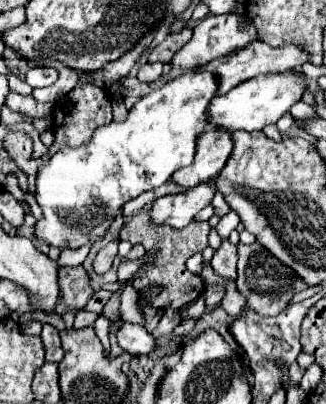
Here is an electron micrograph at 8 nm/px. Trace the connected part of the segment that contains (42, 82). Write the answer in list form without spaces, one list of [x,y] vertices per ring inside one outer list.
[[[37,67],[37,69],[27,69],[27,85],[33,89],[37,87],[49,87],[51,83],[57,81],[57,71],[53,67]]]

